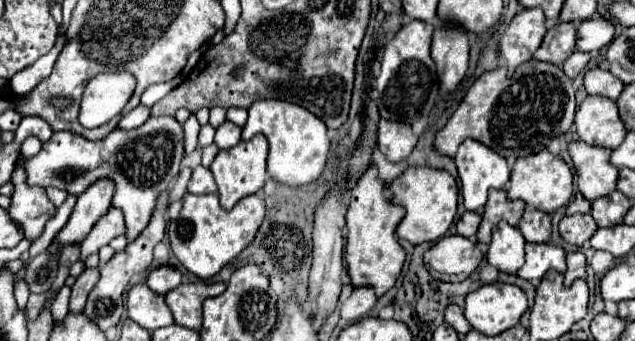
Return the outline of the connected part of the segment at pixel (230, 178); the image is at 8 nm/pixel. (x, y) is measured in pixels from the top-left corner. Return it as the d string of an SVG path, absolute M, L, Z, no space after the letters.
M254 135L248 143L240 141L232 149L218 151L214 163L210 165L210 171L212 171L214 181L218 185L218 197L220 197L220 205L224 209L232 209L242 197L252 195L264 187L264 183L266 183L266 157L268 157L268 141L264 135Z

